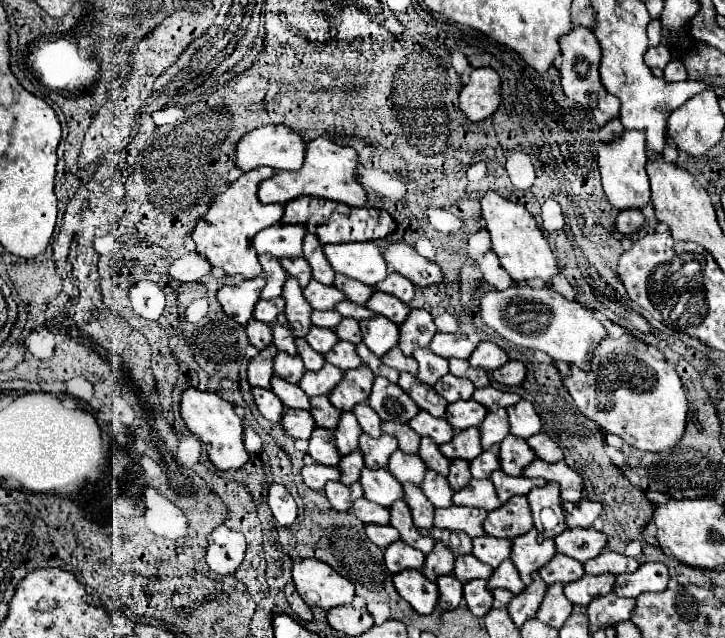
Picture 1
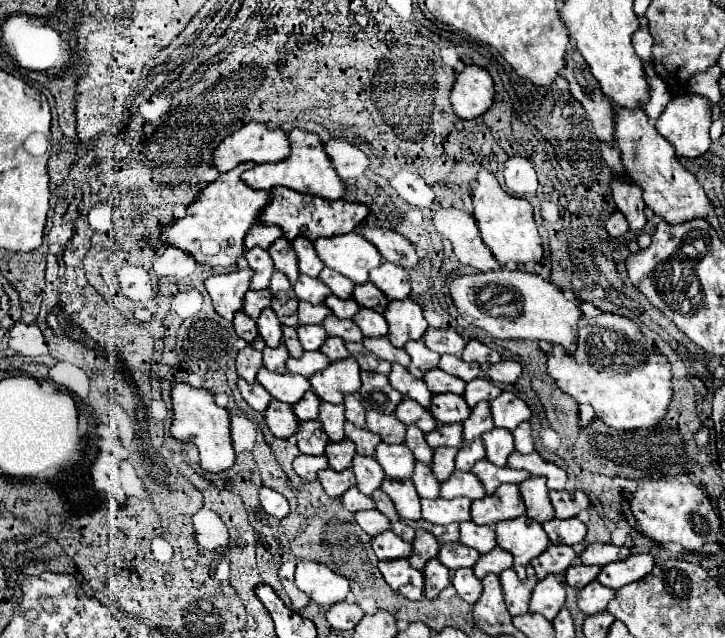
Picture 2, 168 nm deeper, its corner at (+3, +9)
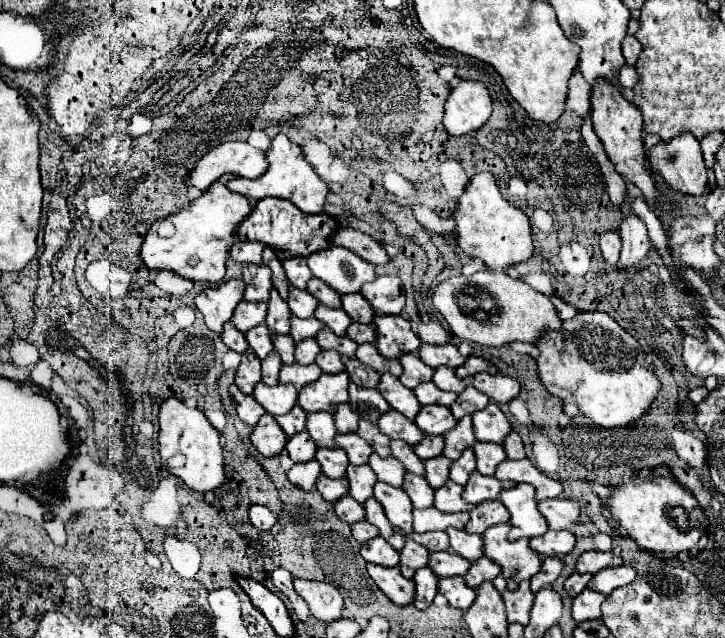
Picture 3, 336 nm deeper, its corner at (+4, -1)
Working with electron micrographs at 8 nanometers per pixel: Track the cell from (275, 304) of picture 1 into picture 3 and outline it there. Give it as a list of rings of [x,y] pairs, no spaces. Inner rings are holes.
[[[242,300],[234,310],[232,324],[240,332],[248,332],[250,328],[254,328],[258,324],[264,324],[264,318],[266,318],[266,304],[262,304],[262,302],[254,304],[254,302]]]

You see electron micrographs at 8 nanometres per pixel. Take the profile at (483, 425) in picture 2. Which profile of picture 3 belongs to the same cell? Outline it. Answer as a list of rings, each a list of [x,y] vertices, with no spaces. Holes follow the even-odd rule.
[[[462,418],[454,430],[450,430],[448,434],[444,434],[444,456],[448,460],[456,460],[460,458],[460,454],[464,452],[464,448],[470,448],[476,444],[476,438],[472,434],[472,418]]]

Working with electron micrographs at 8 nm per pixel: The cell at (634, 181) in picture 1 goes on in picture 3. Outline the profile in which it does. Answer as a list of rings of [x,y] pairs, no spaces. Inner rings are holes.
[[[626,216],[620,226],[620,238],[622,238],[622,252],[618,268],[620,270],[636,268],[652,248],[646,224],[638,216]]]

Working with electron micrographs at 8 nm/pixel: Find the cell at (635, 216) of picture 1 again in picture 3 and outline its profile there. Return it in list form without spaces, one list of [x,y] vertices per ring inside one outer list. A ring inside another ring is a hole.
[[[606,232],[600,236],[600,250],[602,250],[602,256],[604,260],[610,264],[610,266],[616,266],[618,262],[618,254],[620,254],[620,236],[618,232]]]

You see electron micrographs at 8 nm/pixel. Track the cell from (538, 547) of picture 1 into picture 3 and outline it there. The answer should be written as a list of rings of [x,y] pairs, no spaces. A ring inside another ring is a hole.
[[[496,524],[488,528],[484,538],[484,556],[502,568],[502,576],[508,582],[508,590],[516,590],[522,580],[530,580],[540,570],[540,556],[530,550],[528,538],[510,542],[506,536],[508,524]]]

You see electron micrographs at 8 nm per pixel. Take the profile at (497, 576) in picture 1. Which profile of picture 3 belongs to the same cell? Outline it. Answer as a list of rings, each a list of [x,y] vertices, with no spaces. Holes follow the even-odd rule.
[[[480,558],[478,562],[472,562],[470,570],[464,574],[464,582],[470,588],[478,588],[486,580],[494,580],[500,576],[500,568],[494,562],[488,562],[488,558]]]

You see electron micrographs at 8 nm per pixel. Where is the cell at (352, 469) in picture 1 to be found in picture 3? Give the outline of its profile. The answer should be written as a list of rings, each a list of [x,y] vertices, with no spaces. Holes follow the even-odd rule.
[[[318,448],[314,456],[320,462],[322,472],[328,478],[340,478],[340,476],[344,476],[344,470],[348,466],[348,458],[346,458],[344,450],[340,450],[340,448]]]

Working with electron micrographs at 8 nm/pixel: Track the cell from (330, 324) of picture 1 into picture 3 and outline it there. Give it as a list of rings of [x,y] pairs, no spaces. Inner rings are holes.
[[[296,316],[290,318],[290,336],[292,336],[292,340],[294,340],[296,344],[302,342],[304,338],[316,336],[322,328],[324,328],[324,322],[316,320],[316,318],[306,318],[306,320],[296,318]]]

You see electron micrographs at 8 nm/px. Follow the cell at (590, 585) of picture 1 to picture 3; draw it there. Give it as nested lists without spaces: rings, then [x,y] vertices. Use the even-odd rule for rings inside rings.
[[[574,572],[574,574],[564,582],[564,588],[566,588],[566,592],[574,598],[574,596],[578,596],[578,594],[586,588],[586,584],[590,582],[590,578],[592,578],[592,574],[580,574],[580,572]]]

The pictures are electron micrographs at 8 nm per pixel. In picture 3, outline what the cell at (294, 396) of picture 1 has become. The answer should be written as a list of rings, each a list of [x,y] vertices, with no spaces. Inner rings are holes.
[[[260,382],[254,388],[254,398],[268,414],[278,416],[278,414],[288,414],[296,406],[298,390],[292,384],[266,386],[264,382]]]

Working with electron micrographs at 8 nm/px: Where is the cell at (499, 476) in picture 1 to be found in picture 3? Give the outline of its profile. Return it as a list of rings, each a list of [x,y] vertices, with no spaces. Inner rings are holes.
[[[472,472],[470,478],[468,478],[468,484],[464,486],[462,498],[468,504],[476,506],[484,500],[496,500],[500,490],[506,490],[506,488],[512,488],[512,486],[514,486],[514,482],[500,482],[494,476],[482,476],[480,472]]]

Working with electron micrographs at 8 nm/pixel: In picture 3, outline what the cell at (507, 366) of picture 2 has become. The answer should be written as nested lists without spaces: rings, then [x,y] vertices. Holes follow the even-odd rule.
[[[486,372],[476,374],[472,386],[478,392],[486,394],[490,400],[494,400],[500,406],[514,400],[518,396],[518,392],[520,392],[520,384],[514,378],[504,376],[504,374],[496,374],[496,376],[490,376]]]

